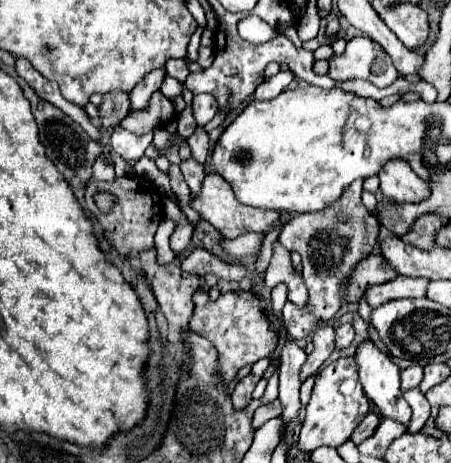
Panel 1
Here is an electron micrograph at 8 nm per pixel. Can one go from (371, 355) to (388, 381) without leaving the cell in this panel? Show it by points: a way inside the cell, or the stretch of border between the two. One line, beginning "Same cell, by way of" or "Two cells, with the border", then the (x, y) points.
Same cell, by way of (376, 368)

